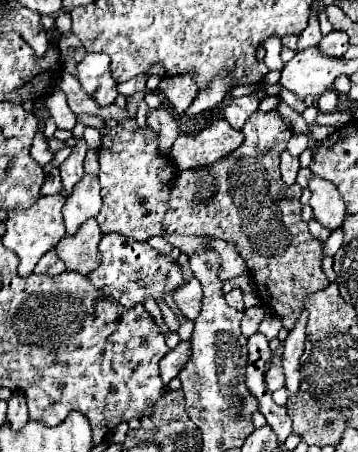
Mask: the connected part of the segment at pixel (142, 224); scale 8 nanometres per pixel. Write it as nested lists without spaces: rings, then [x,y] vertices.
[[[62,73],[58,79],[58,89],[62,89],[68,97],[68,105],[76,115],[88,113],[88,115],[96,115],[100,119],[114,119],[118,121],[116,129],[106,129],[102,131],[102,145],[100,145],[100,185],[102,185],[102,209],[98,213],[98,225],[102,233],[120,233],[126,237],[132,237],[136,241],[146,241],[148,237],[161,236],[164,237],[166,233],[162,231],[162,215],[164,215],[164,207],[168,201],[168,191],[172,187],[172,179],[176,179],[178,169],[172,165],[172,161],[168,157],[162,157],[158,153],[158,143],[156,143],[156,135],[146,129],[140,131],[138,125],[134,121],[128,119],[126,109],[120,109],[116,105],[108,105],[108,107],[98,107],[88,95],[84,95],[78,79],[70,73]]]

